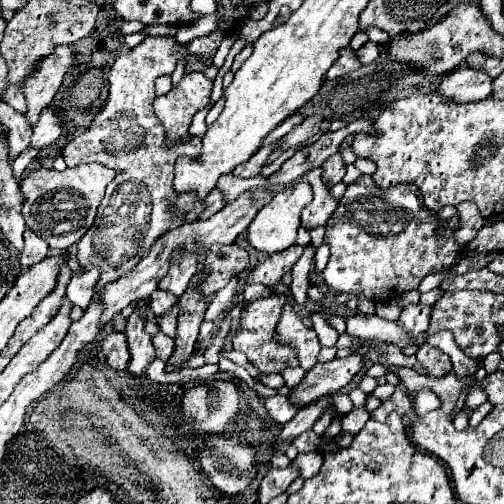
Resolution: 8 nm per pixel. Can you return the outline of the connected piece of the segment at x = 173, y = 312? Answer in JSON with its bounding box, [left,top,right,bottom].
[158,305,179,338]

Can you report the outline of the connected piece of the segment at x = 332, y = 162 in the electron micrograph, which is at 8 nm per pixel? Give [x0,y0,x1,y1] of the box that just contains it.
[322,152,346,186]

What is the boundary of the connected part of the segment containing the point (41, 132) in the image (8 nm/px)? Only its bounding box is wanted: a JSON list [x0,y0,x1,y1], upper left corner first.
[32,106,62,150]

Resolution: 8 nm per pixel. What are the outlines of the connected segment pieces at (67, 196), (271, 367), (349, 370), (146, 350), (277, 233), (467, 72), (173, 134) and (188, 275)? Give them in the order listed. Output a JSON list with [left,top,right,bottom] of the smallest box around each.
[[20,164,114,252],[232,294,298,374],[288,352,364,406],[126,302,156,378],[246,178,312,254],[438,66,492,102],[154,72,214,140],[160,252,200,296]]

